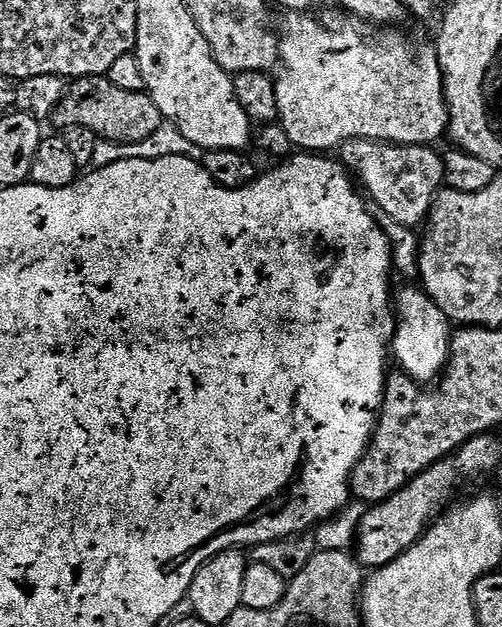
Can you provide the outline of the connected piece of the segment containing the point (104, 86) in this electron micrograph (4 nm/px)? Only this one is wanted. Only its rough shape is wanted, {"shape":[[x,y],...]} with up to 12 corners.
{"shape":[[78,77],[52,124],[143,143],[163,127],[148,92]]}

